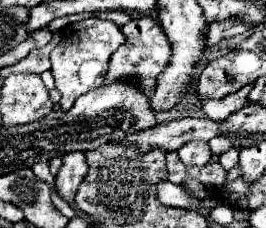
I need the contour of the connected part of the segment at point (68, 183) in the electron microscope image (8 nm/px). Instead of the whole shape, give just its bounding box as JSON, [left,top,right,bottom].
[56,152,86,202]

